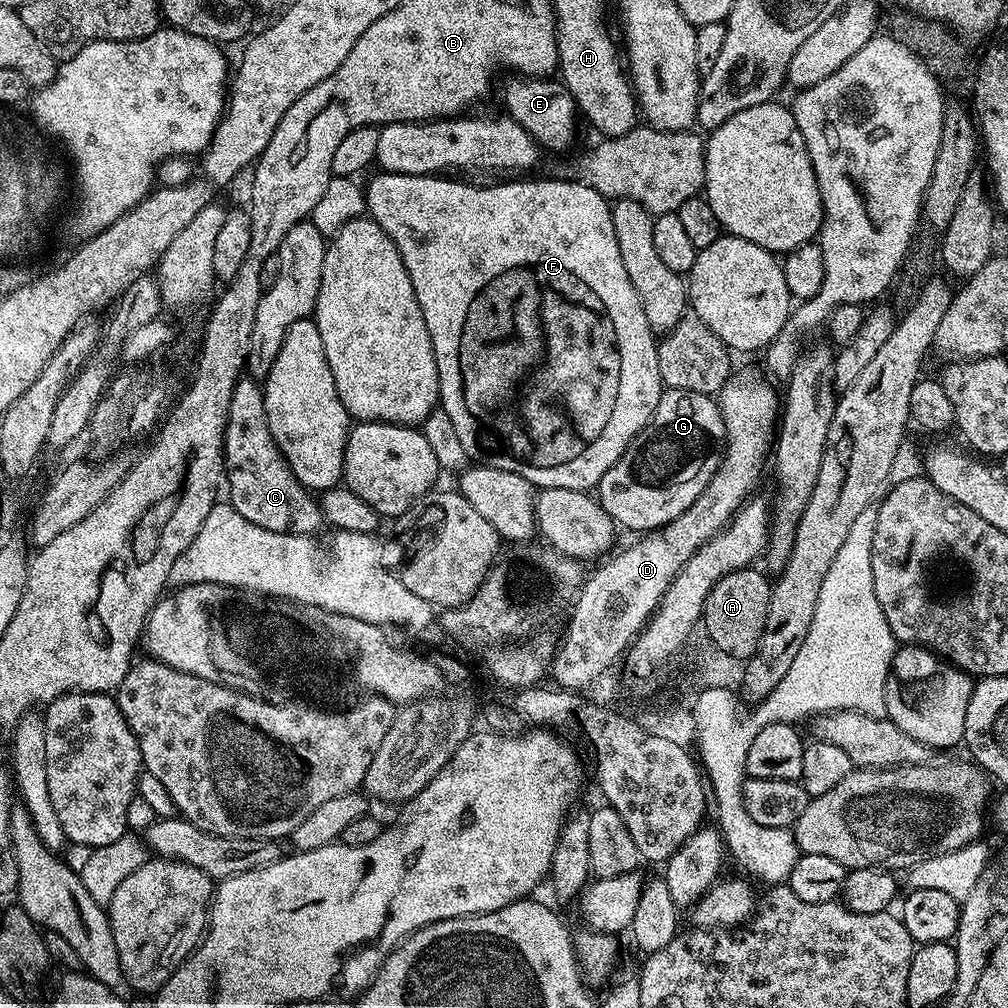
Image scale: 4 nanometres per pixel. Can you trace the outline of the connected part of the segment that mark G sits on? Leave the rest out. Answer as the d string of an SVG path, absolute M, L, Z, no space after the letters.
M664 388L648 425L632 439L618 462L614 462L614 466L602 474L598 485L600 505L621 529L629 528L635 534L663 529L665 524L683 514L696 501L698 494L702 494L702 490L706 490L710 478L720 468L724 441L724 419L719 403L713 397L694 394L690 390Z

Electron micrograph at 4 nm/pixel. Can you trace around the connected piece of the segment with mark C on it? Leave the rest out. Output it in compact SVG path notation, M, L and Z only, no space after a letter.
M248 378L239 380L230 398L224 431L224 471L227 499L232 508L254 522L254 526L275 528L277 532L316 534L320 524L325 523L317 497L298 482L270 434L263 387Z

